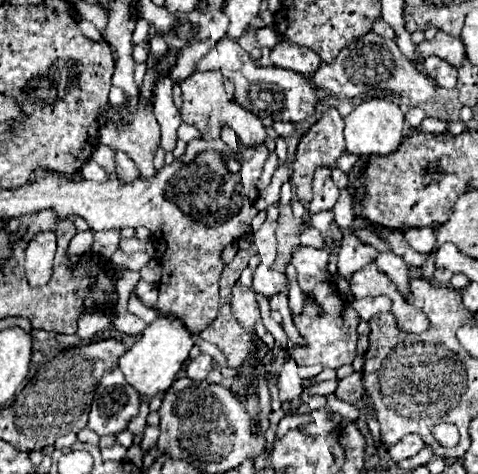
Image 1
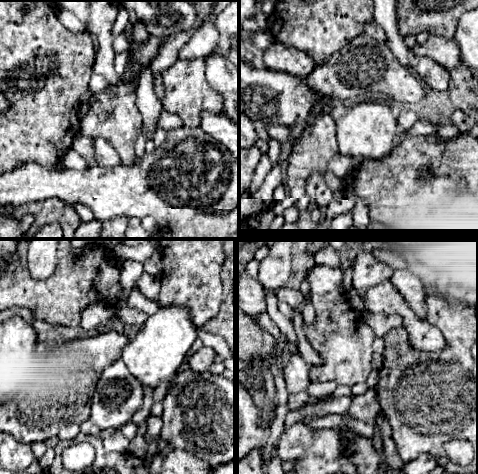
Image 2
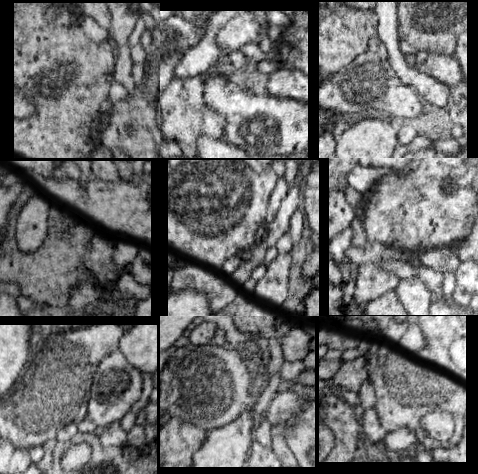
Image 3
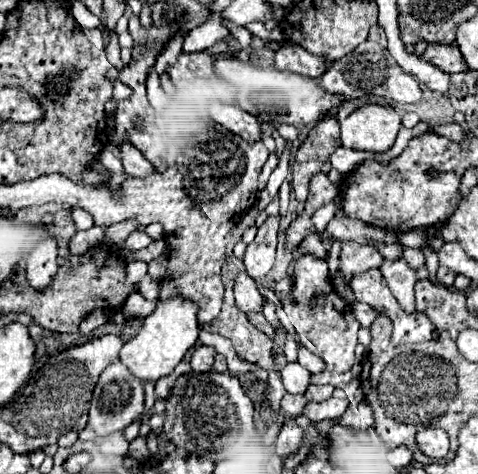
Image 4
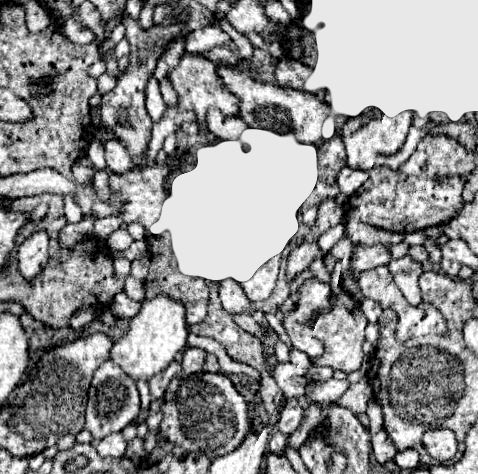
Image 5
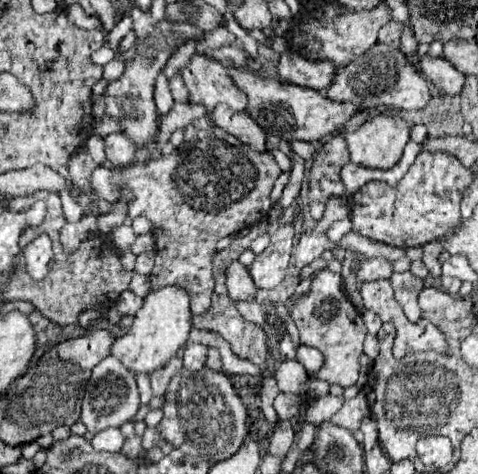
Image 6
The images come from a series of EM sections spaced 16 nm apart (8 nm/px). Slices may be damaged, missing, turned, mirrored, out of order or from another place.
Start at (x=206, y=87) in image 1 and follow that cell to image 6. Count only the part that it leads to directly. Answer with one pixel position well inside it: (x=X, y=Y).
(x=207, y=81)

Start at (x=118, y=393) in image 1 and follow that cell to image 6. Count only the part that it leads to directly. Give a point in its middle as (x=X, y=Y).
(x=111, y=398)

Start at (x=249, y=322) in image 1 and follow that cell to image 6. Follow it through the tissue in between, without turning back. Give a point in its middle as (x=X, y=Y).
(x=241, y=288)

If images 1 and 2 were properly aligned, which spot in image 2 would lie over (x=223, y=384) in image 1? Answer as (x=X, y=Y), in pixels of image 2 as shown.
(x=225, y=376)

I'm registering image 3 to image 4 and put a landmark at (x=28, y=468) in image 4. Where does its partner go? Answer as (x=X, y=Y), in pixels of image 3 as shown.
(x=29, y=465)

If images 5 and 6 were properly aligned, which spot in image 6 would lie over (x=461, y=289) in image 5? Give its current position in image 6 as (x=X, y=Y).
(x=460, y=308)

